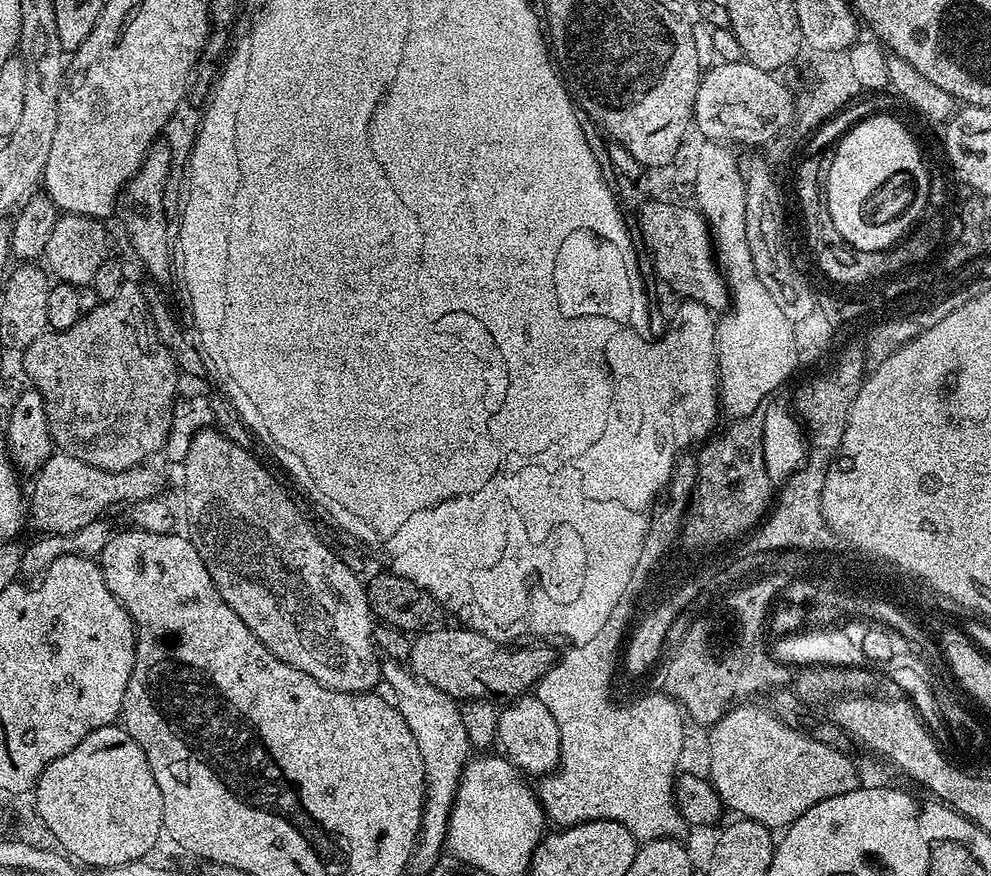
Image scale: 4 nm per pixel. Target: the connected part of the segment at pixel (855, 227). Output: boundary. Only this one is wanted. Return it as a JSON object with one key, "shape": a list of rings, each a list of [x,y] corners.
{"shape":[[[892,114],[867,116],[835,145],[827,180],[830,218],[833,219],[838,234],[850,247],[858,251],[874,252],[889,249],[923,217],[926,190],[929,187],[929,165],[925,157],[924,160],[920,157],[920,148],[916,145],[915,138],[908,133],[907,126],[902,121],[895,120]]]}

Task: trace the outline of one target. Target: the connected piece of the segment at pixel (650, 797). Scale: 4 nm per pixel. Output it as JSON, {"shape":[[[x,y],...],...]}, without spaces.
{"shape":[[[599,636],[599,639],[585,640],[569,648],[572,649],[553,663],[534,689],[534,695],[554,714],[560,735],[560,766],[539,781],[540,788],[538,784],[540,807],[545,817],[560,828],[573,828],[588,820],[618,822],[640,842],[679,837],[682,821],[672,789],[678,775],[676,763],[684,752],[685,711],[673,707],[660,694],[644,696],[633,704],[612,701],[608,687],[612,684],[612,675],[618,671],[618,664],[612,660],[612,648],[622,648],[616,640]]]}

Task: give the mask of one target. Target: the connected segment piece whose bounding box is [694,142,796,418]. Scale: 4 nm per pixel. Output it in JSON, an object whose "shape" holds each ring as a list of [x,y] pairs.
{"shape":[[[704,142],[701,145],[696,152],[694,204],[708,221],[720,270],[730,289],[730,307],[719,317],[716,326],[716,355],[724,380],[727,413],[732,418],[739,418],[760,410],[771,392],[778,391],[787,380],[796,376],[792,370],[796,348],[792,348],[788,320],[780,316],[780,301],[762,286],[762,278],[758,278],[758,272],[754,270],[754,258],[750,258],[750,242],[746,238],[746,200],[740,204],[738,200],[732,200],[728,168],[724,168],[733,162],[724,162],[723,143]]]}

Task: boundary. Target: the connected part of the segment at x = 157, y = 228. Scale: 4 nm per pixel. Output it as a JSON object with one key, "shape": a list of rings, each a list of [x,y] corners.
{"shape":[[[157,142],[148,151],[144,164],[130,178],[130,182],[121,192],[118,201],[118,216],[124,219],[124,228],[128,231],[128,240],[136,251],[138,259],[144,263],[151,279],[157,285],[167,285],[172,279],[172,253],[174,241],[170,235],[168,213],[170,204],[166,197],[170,192],[170,177],[174,161],[173,149],[167,143]]]}

